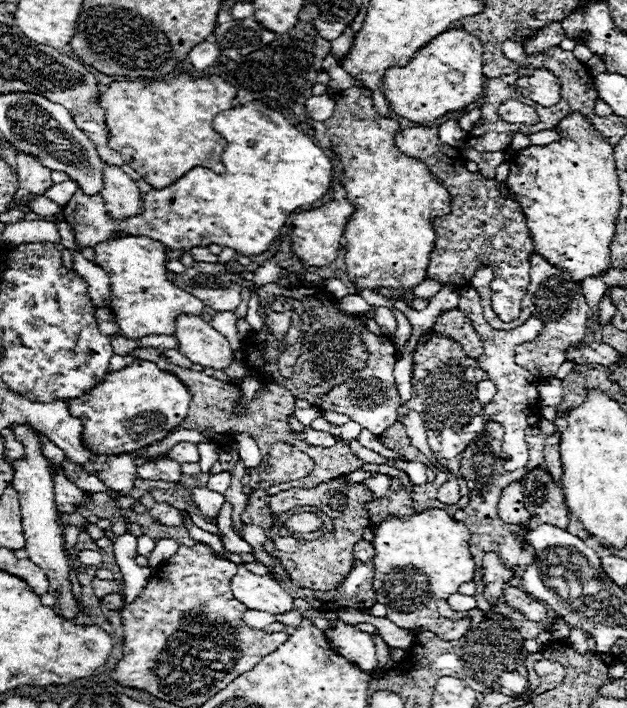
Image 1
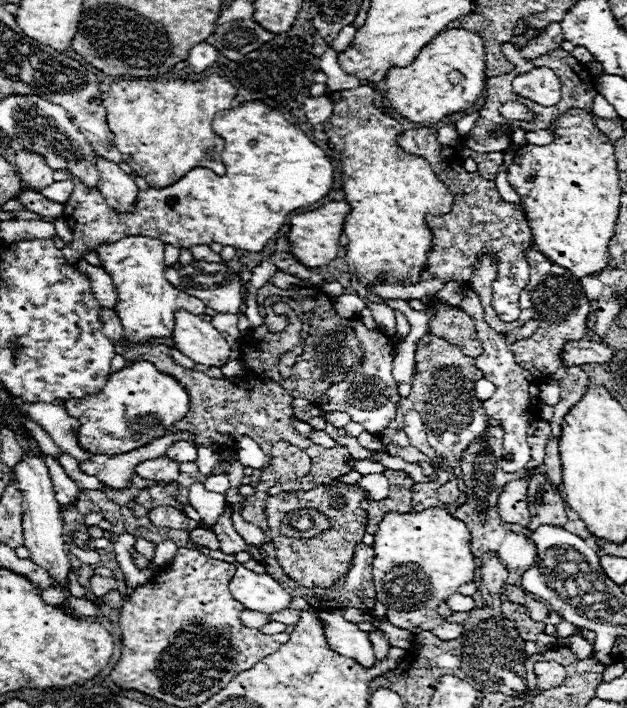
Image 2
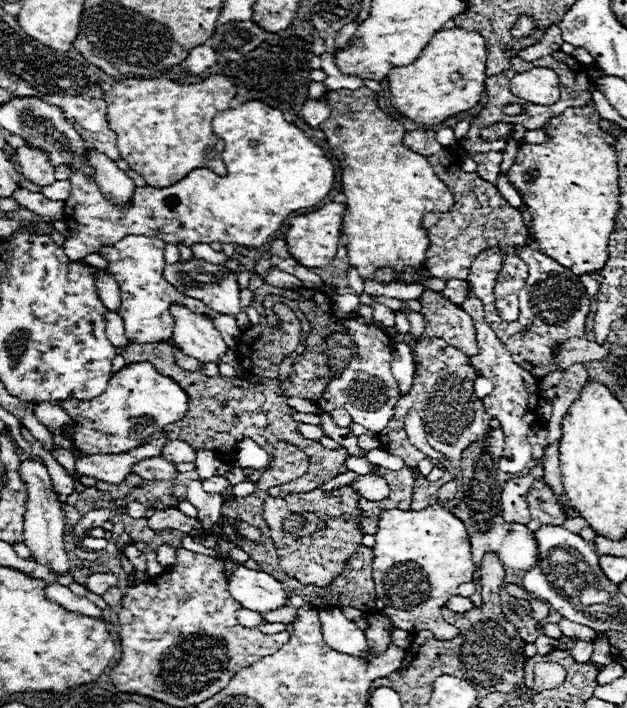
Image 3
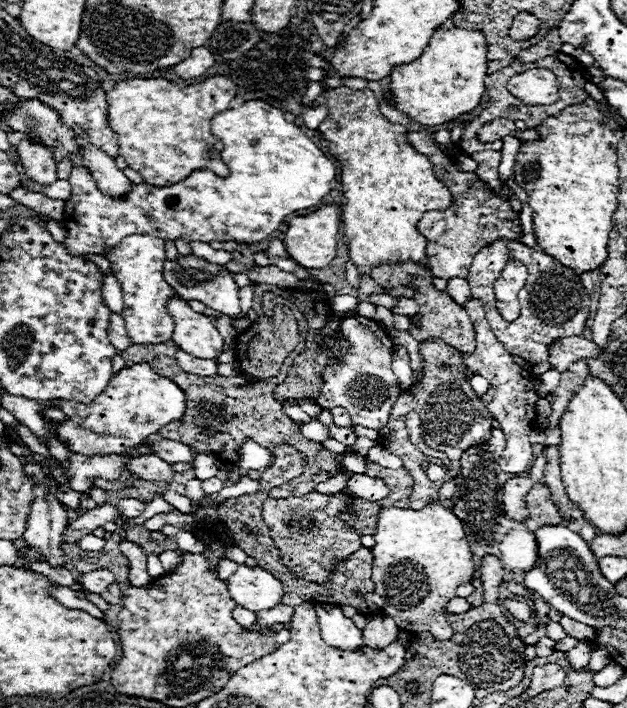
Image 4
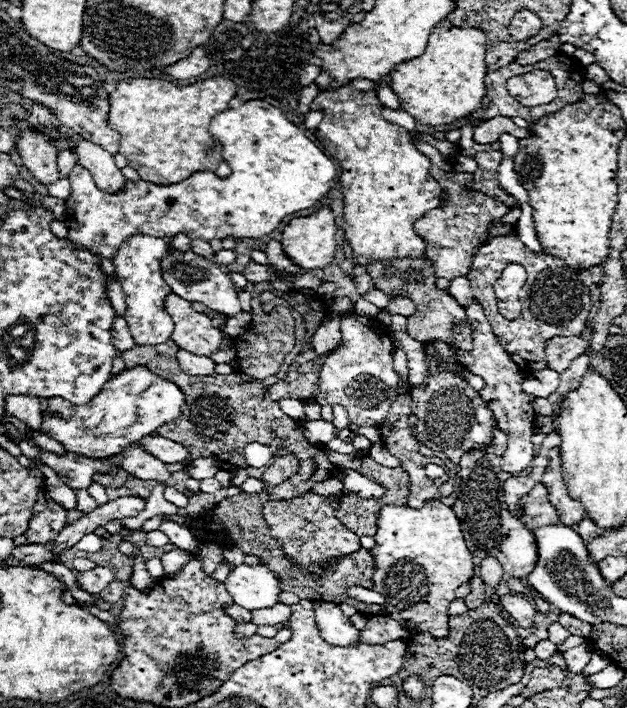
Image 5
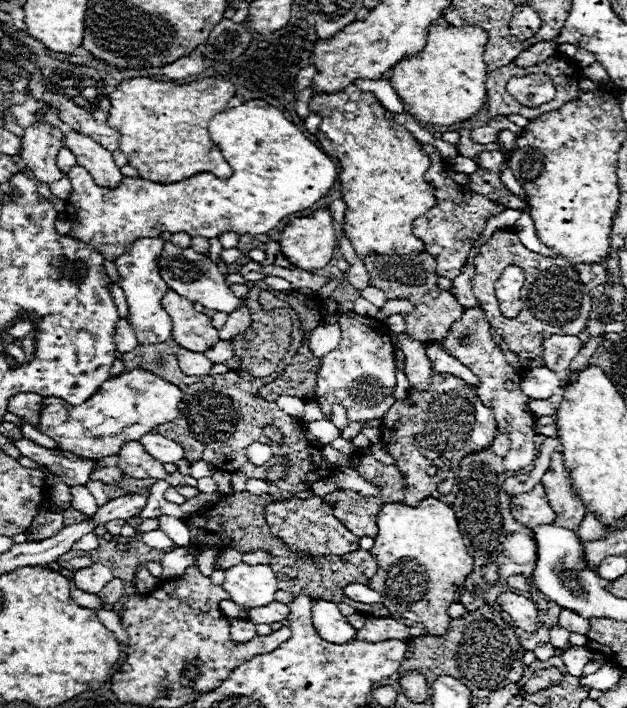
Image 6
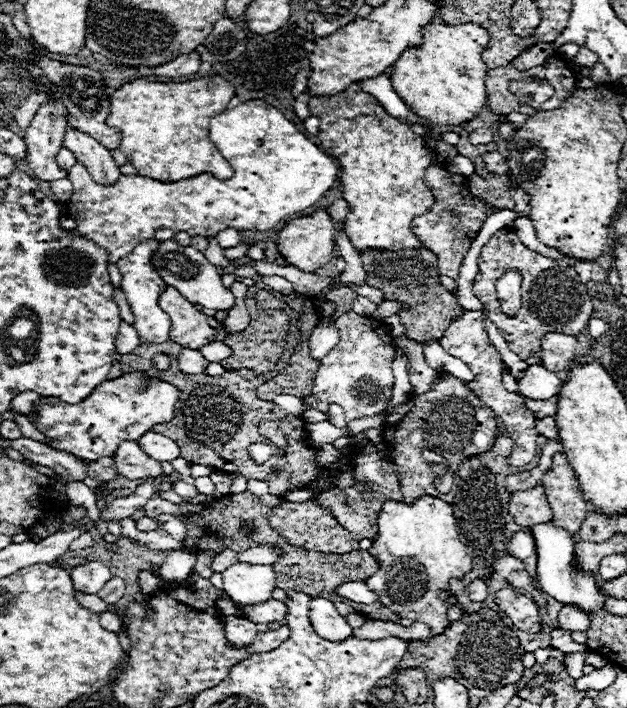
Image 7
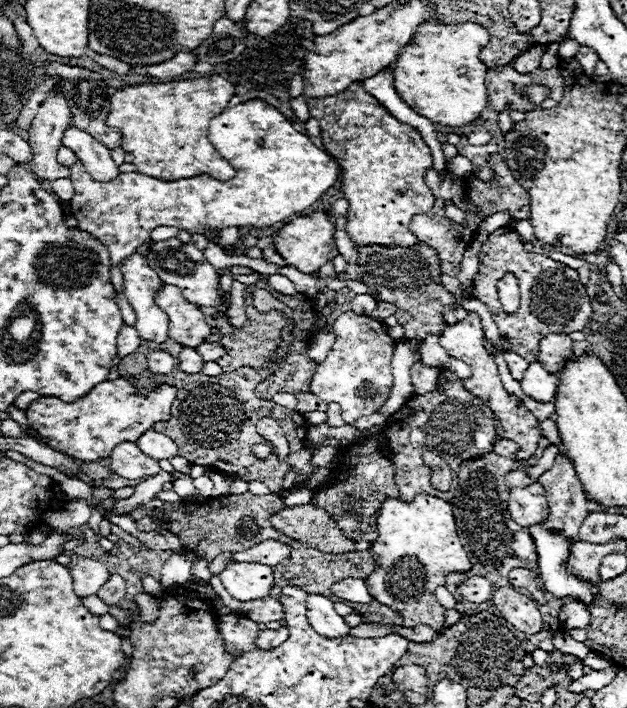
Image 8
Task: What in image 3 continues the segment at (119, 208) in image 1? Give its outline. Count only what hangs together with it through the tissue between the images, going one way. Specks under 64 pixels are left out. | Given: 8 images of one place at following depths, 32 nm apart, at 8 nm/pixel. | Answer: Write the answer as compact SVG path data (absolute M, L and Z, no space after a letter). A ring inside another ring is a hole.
M90 148L86 162L90 162L90 166L94 168L94 180L108 200L112 200L116 204L126 204L132 198L134 182L126 176L124 170L120 170L116 166L114 160L110 160L110 158L106 158L106 154L100 154L98 150Z

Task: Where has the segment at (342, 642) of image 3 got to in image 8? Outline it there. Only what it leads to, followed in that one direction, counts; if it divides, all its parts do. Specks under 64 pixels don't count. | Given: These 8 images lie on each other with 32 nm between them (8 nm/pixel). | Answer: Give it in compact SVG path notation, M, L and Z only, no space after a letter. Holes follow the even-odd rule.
M308 594L306 598L306 618L310 622L310 626L328 638L336 638L336 636L346 636L348 634L348 624L344 622L342 616L336 614L334 610L334 602L322 594Z

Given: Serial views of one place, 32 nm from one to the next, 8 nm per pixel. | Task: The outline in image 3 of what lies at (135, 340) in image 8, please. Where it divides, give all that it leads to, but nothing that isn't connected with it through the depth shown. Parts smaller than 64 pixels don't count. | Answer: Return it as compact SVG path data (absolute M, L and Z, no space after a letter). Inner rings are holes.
M116 312L106 314L106 336L116 348L126 348L130 340L124 334L124 322Z

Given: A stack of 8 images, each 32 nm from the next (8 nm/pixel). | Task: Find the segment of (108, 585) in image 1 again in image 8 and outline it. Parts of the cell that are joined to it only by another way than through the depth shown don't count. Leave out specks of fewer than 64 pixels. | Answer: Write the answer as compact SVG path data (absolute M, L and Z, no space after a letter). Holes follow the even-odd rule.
M72 554L70 558L72 558L70 574L72 574L72 580L74 580L74 594L78 594L80 598L98 594L100 586L110 576L108 568L96 558L80 556L80 554Z

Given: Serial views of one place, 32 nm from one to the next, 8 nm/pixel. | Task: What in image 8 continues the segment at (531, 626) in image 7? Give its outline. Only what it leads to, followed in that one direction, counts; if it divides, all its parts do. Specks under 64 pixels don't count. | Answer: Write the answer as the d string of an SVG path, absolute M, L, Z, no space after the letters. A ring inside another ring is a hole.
M502 586L494 590L492 602L500 616L508 620L516 630L524 634L538 634L542 630L544 622L540 618L536 602L530 600L528 596L522 596L516 590Z

